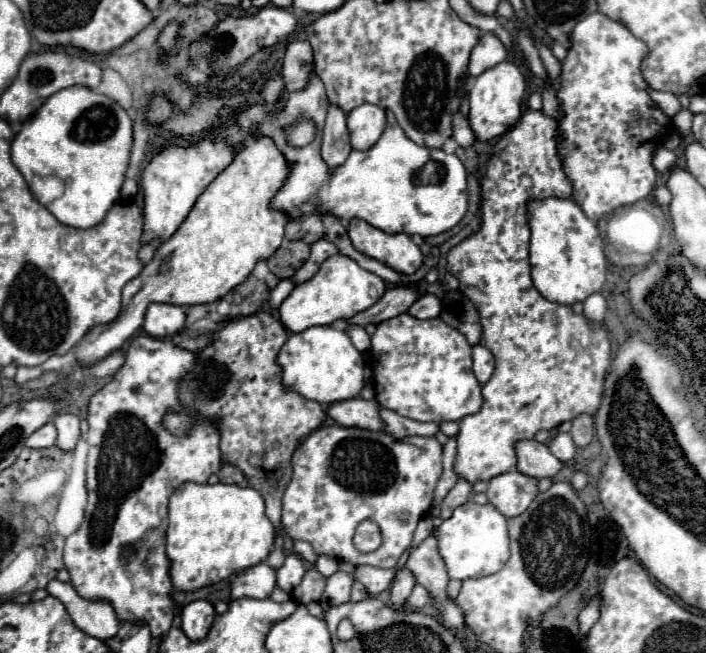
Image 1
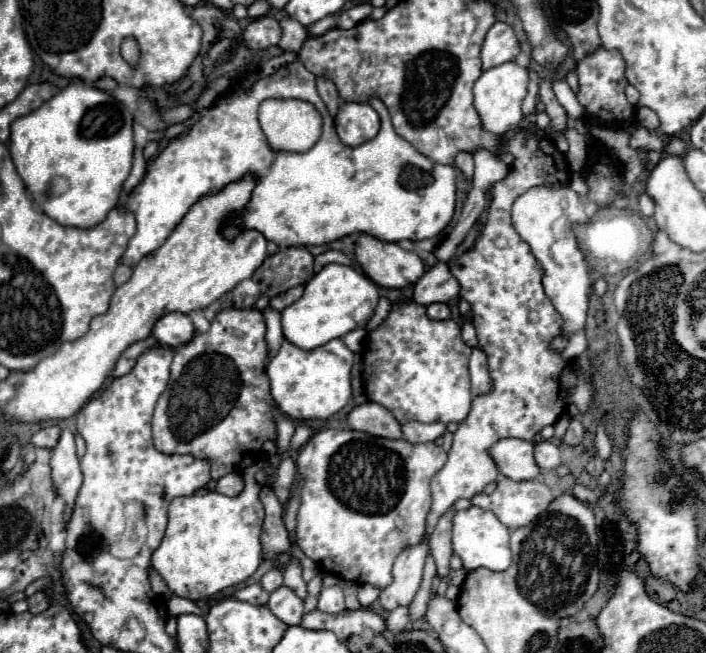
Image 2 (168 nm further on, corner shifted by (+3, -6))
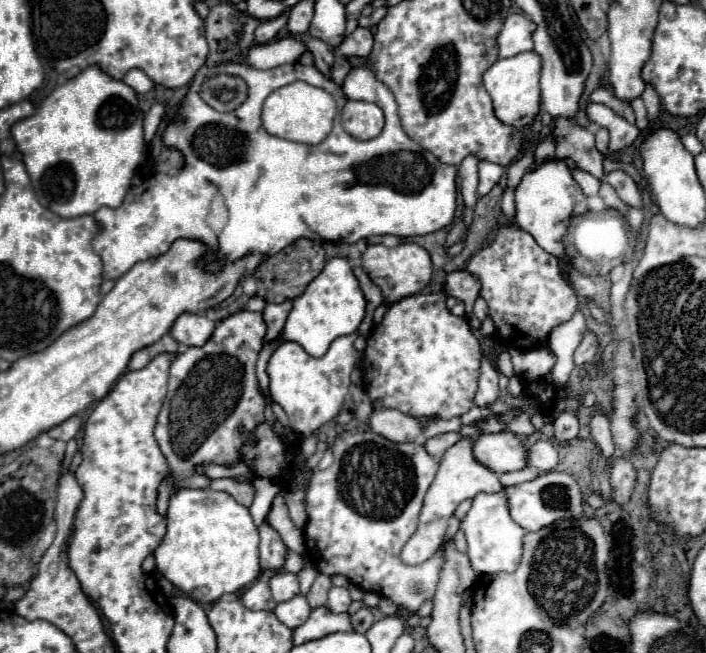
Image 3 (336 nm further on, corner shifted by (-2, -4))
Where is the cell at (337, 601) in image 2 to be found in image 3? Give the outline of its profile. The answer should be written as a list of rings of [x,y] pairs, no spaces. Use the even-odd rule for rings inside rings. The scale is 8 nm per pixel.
[[[331,587],[329,591],[329,599],[327,599],[327,607],[333,613],[345,613],[351,605],[351,597],[347,593],[345,587]]]

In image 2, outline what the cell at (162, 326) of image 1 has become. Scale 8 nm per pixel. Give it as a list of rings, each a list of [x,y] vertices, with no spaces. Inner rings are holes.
[[[168,313],[160,317],[154,325],[152,335],[168,347],[178,347],[194,337],[194,323],[184,313]]]

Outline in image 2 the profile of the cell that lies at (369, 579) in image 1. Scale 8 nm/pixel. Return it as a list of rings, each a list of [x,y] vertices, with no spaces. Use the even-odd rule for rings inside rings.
[[[360,585],[360,589],[358,589],[358,601],[362,607],[372,605],[378,599],[378,595],[380,595],[380,589],[376,589],[372,585]]]

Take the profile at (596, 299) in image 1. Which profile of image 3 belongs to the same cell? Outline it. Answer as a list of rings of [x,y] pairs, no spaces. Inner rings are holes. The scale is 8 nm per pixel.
[[[539,347],[531,351],[511,349],[511,357],[513,357],[515,373],[523,379],[541,379],[547,373],[551,373],[553,365],[557,363],[557,357],[553,357],[553,353],[547,347]]]

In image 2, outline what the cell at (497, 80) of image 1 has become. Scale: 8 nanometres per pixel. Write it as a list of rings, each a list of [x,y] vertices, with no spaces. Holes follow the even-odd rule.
[[[514,61],[486,69],[474,83],[474,107],[482,117],[482,127],[494,135],[516,131],[522,121],[522,101],[528,93],[528,71]]]

